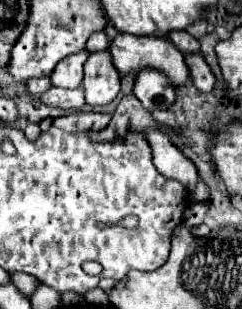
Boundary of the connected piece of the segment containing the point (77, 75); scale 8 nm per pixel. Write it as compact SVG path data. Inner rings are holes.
M87 50L63 58L63 62L59 62L51 74L51 84L57 88L79 88L83 80L83 64L87 58Z

